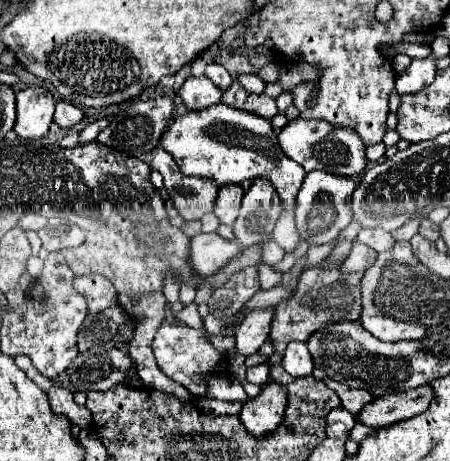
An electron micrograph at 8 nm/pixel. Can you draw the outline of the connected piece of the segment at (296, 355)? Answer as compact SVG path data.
M290 342L288 348L286 348L286 352L284 352L282 366L294 378L310 376L312 370L314 370L314 362L312 362L312 356L310 356L306 344L302 344L302 342Z

